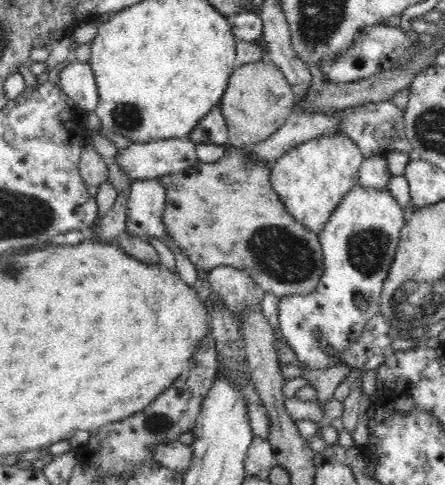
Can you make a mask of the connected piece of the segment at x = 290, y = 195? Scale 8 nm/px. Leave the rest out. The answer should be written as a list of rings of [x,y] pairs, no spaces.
[[[342,132],[312,138],[292,148],[271,165],[274,192],[296,222],[318,234],[324,230],[341,200],[359,184],[359,168],[364,160],[360,147]]]

